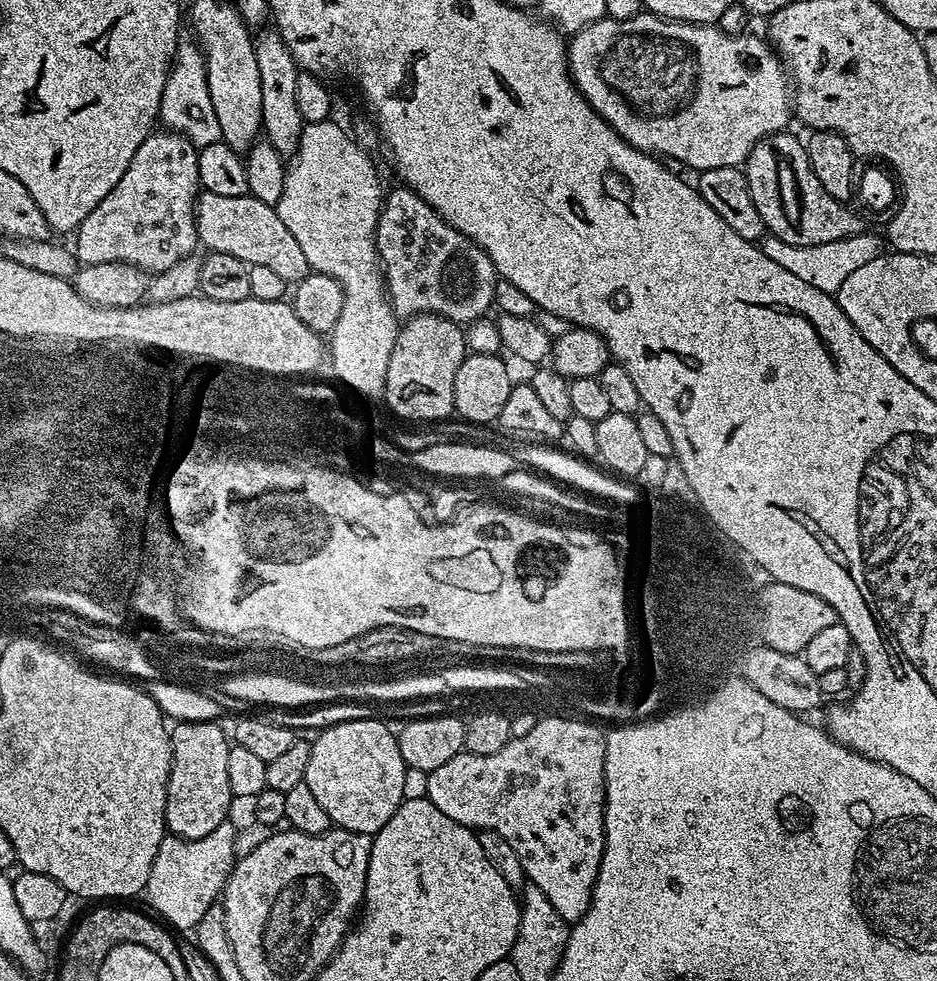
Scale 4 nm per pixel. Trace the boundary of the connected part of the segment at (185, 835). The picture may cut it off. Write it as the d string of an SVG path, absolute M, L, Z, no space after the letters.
M186 721L171 729L172 765L166 794L165 829L180 839L196 840L229 819L234 797L230 790L230 736L210 721Z

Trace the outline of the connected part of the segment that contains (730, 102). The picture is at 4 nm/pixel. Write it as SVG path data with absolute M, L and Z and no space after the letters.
M642 10L634 18L625 20L609 20L607 18L596 20L593 24L587 24L581 32L575 33L567 41L566 55L568 58L568 72L580 93L588 99L588 105L609 124L618 135L630 146L642 150L646 154L655 154L669 161L677 160L688 168L703 170L705 168L717 168L718 166L740 166L748 159L750 150L762 138L772 136L776 132L783 132L789 127L788 119L794 116L794 92L790 87L790 76L786 71L786 65L780 59L775 48L763 35L748 36L741 34L732 36L724 32L718 26L711 24L687 24L677 20L664 20L655 16L653 12Z

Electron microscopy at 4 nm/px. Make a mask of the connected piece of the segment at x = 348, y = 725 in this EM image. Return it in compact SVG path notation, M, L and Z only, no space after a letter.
M365 718L330 725L317 736L320 737L311 741L310 762L306 766L304 784L310 786L314 799L322 806L322 810L326 810L335 827L375 836L378 830L382 830L382 826L386 826L386 822L390 822L394 810L398 810L398 806L405 801L403 783L407 767L396 741L397 733L391 732L380 720Z

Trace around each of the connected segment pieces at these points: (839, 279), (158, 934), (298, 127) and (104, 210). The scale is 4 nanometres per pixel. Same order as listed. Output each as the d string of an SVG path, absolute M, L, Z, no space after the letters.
M871 230L862 231L850 238L842 238L838 242L826 242L822 246L790 246L790 242L782 242L782 238L768 234L762 241L762 247L766 258L790 270L790 274L802 278L802 282L810 282L814 290L833 294L842 286L842 282L846 282L848 275L854 274L854 270L866 266L866 262L874 262L874 258L882 254L880 240Z
M100 904L92 911L89 909L73 926L62 948L60 960L100 960L105 961L104 944L112 944L112 940L120 940L120 928L128 928L128 936L132 936L132 944L140 940L140 946L146 949L156 948L154 954L160 952L158 958L168 963L168 956L178 956L179 941L163 923L155 917L124 907L124 904Z
M264 30L255 37L258 75L262 81L262 132L267 140L278 150L281 156L291 158L296 154L296 147L305 123L302 114L298 114L297 83L301 69L296 67L296 59L290 54L286 42L279 31Z
M153 130L130 158L126 174L118 186L98 202L98 206L81 222L74 233L74 255L81 265L118 262L155 274L170 270L179 260L193 255L198 248L196 234L196 198L202 189L198 178L198 149L181 132Z

